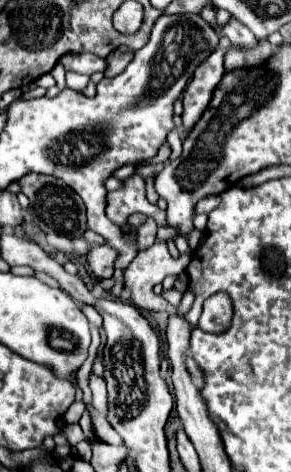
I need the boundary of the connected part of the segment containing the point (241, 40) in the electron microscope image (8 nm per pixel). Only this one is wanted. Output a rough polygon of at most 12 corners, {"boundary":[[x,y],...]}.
{"boundary":[[234,16],[220,32],[238,46],[254,46],[256,38]]}

